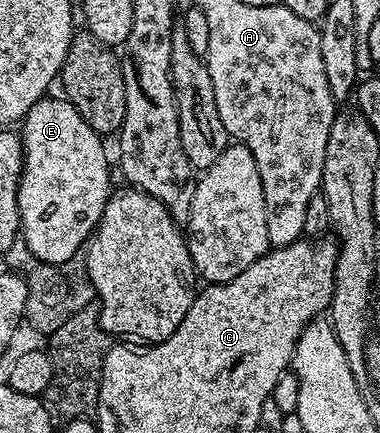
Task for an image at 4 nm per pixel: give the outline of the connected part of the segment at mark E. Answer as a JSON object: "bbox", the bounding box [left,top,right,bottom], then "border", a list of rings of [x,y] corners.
{"bbox":[17,95,113,267],"border":[[[44,95],[37,103],[33,103],[33,107],[29,107],[29,111],[23,116],[21,122],[21,136],[23,139],[23,173],[19,177],[19,190],[17,191],[17,207],[19,208],[19,228],[21,230],[21,241],[28,251],[39,262],[47,265],[62,267],[67,260],[77,253],[77,249],[88,244],[89,238],[94,234],[95,228],[99,225],[101,215],[107,206],[107,198],[113,192],[111,186],[111,173],[107,170],[107,153],[103,150],[104,138],[93,131],[93,127],[89,127],[89,123],[85,123],[85,119],[81,119],[81,115],[77,115],[77,107],[73,107],[73,103],[69,103],[62,96]]]}

